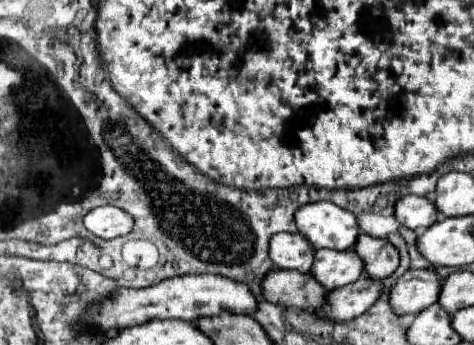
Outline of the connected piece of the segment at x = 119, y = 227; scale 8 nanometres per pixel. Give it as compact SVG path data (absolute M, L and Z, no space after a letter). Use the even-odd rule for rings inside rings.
M100 206L84 216L84 226L98 238L118 238L132 230L132 216L124 214L116 206Z

